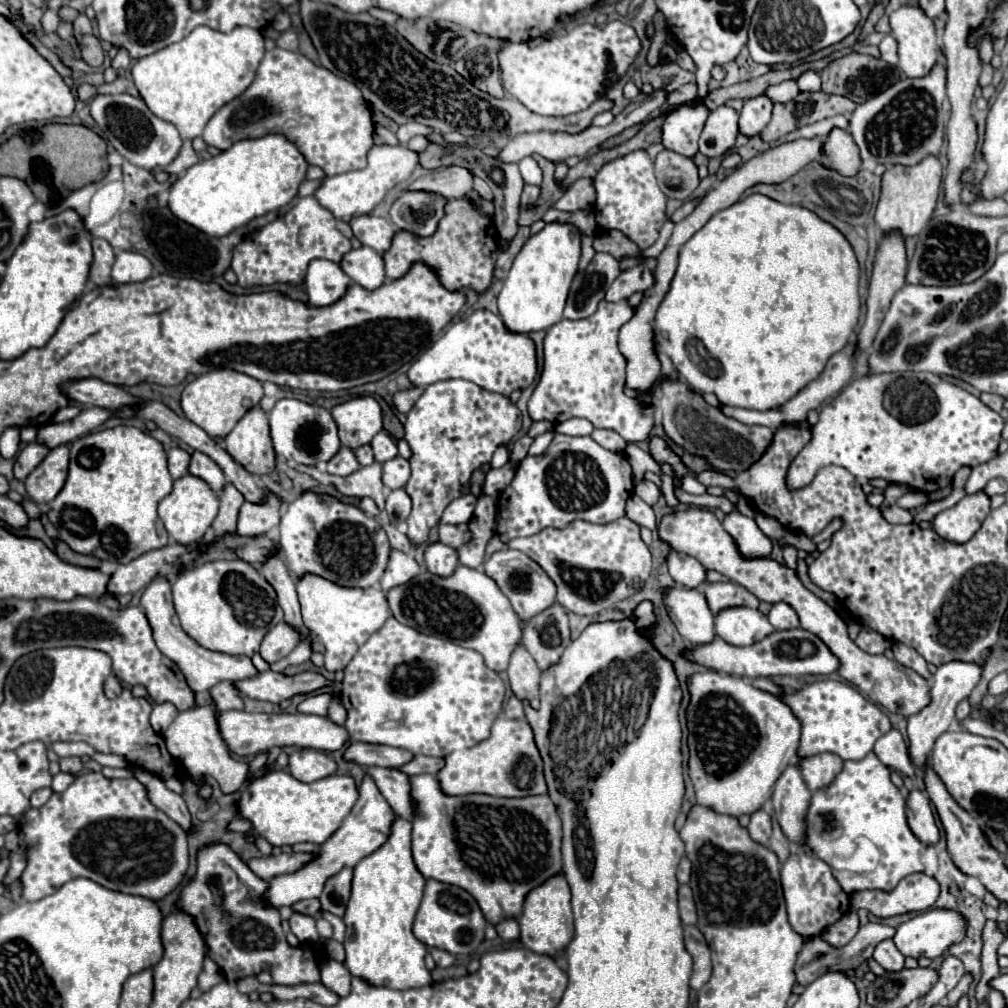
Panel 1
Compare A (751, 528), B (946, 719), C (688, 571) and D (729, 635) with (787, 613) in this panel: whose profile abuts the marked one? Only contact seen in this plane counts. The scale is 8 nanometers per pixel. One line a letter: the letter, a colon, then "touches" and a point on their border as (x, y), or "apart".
A: apart
B: apart
C: apart
D: touches (769, 621)

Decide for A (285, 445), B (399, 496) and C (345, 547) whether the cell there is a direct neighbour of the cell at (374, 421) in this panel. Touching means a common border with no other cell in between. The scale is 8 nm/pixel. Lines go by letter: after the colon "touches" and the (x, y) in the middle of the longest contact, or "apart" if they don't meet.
A: touches (336, 427)
B: apart
C: apart

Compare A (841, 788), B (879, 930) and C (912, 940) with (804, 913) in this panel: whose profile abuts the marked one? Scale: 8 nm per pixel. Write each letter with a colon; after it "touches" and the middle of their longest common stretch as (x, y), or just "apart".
A: touches (839, 884)
B: touches (813, 936)
C: apart

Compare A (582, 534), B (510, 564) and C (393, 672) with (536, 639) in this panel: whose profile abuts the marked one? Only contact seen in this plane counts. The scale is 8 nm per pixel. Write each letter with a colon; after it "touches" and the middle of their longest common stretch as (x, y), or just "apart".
A: touches (563, 607)
B: touches (539, 612)
C: apart

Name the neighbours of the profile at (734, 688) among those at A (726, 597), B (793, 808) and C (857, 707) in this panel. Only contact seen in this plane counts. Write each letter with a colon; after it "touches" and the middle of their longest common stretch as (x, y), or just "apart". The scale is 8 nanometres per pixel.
A: apart
B: touches (777, 779)
C: touches (796, 718)

